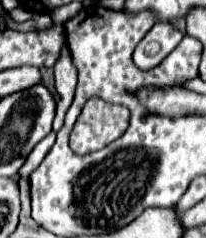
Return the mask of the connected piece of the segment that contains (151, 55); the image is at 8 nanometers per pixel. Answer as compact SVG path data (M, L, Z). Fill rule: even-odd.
M155 23L151 31L141 39L133 53L133 61L139 69L153 69L161 63L167 51L171 53L183 39L183 33L175 29L171 23Z

